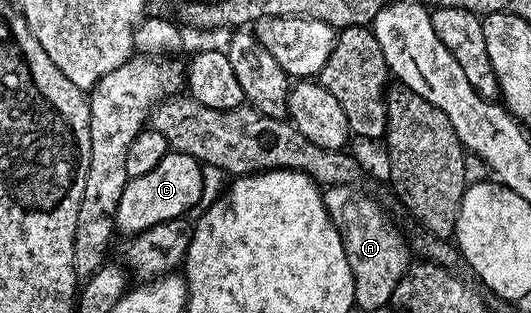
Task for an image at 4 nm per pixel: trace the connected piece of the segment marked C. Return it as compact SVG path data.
M168 151L158 165L148 174L131 176L120 194L120 206L116 206L114 227L123 237L137 236L157 224L166 224L187 215L190 207L196 206L201 196L202 167L196 158L183 152Z

